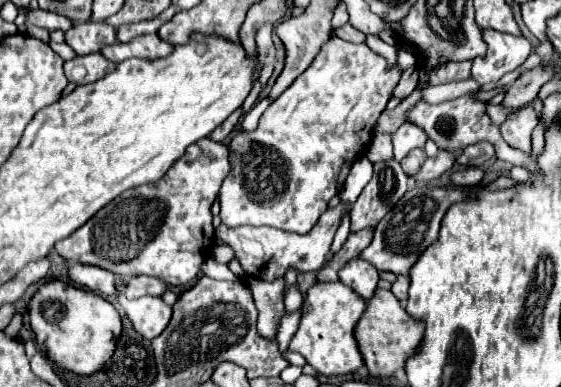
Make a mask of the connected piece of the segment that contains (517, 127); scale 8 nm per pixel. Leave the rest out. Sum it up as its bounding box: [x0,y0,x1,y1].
[500,106,536,152]

